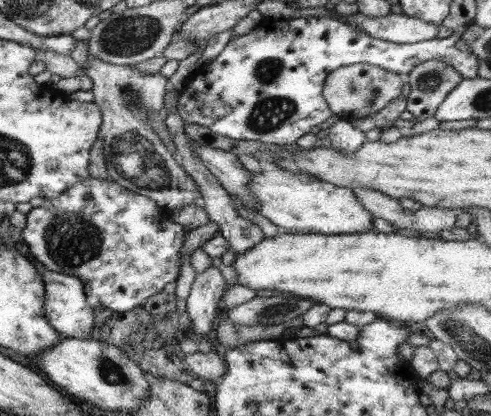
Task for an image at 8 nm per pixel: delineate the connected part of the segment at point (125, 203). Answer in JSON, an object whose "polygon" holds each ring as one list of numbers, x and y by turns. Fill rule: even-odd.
{"polygon":[[88,175,86,179,77,182,60,196,45,199,43,205,32,207,27,214,26,226,21,229,22,240,28,245,30,257,35,263,41,264,42,267,46,267,54,272,63,272,70,276,77,276,82,281,84,292,86,292,87,295,94,294,100,298,100,306,110,308,110,310,114,310,114,312,128,312,128,310,132,310,132,308,136,308,136,306,138,306,138,308,144,308,150,296,162,292,166,284,174,282,179,276,181,266,180,252,184,244,186,232,181,224,174,222,168,217,169,213,168,210,158,206,158,204,148,198,148,196,132,192,124,188,121,184,114,182,110,177,108,179,98,179]]}

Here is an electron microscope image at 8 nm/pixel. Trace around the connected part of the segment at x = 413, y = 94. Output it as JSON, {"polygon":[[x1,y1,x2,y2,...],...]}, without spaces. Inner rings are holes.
{"polygon":[[443,61,420,64,408,74,410,94,406,110,418,121,430,118,448,97,448,94,463,80,463,77]]}

